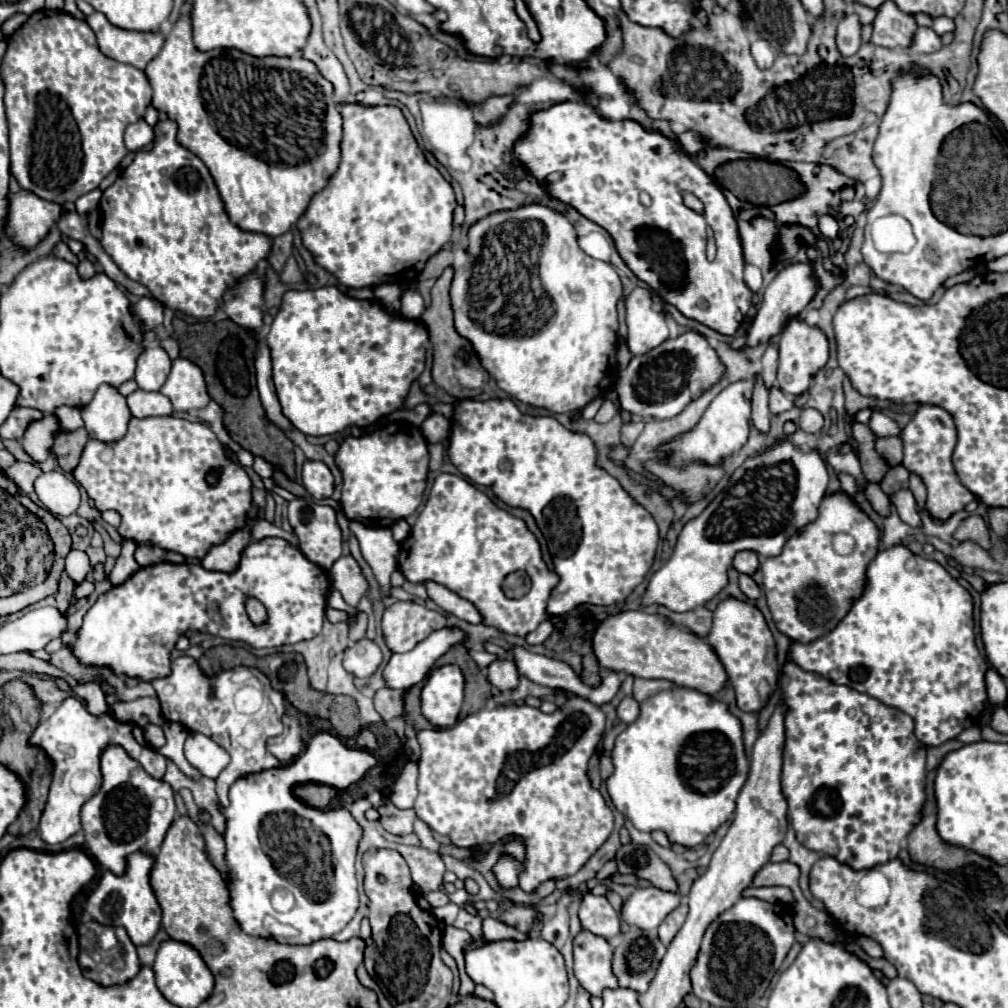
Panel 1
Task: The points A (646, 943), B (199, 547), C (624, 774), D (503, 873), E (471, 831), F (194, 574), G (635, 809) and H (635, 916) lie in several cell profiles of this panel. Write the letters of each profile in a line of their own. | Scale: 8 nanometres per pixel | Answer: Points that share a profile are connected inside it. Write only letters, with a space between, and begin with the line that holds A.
A
B
C G
D
E
F
H

